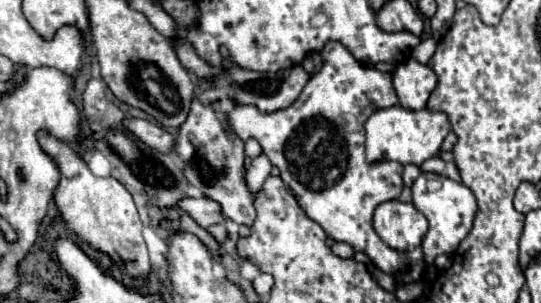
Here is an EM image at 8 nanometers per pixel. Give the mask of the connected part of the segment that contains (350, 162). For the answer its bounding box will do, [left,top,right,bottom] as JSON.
[228,41,426,279]

